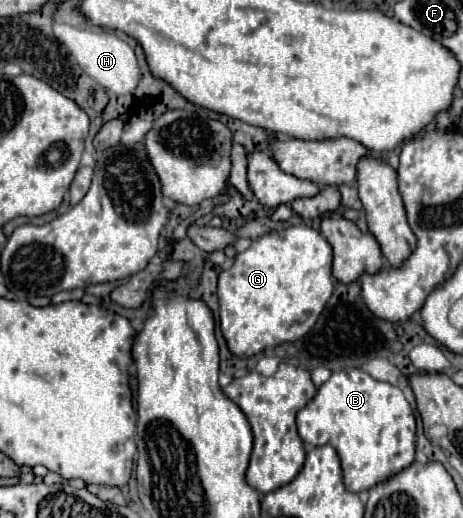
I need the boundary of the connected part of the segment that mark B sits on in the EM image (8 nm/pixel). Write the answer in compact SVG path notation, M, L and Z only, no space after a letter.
M359 368L333 372L315 398L297 412L297 430L311 446L331 444L343 466L343 480L351 492L373 488L415 460L415 416L401 388L375 380Z

